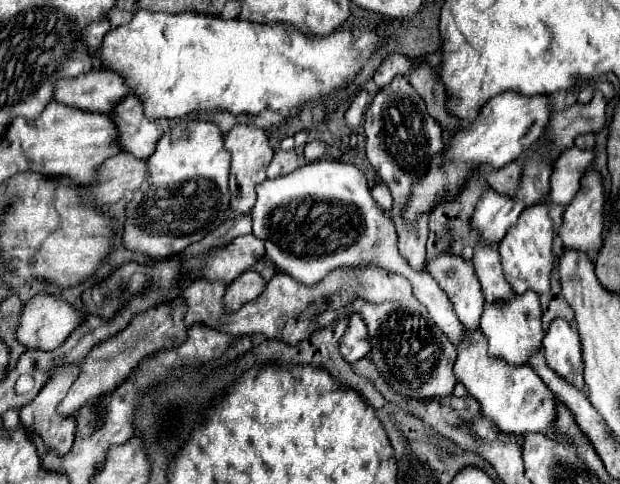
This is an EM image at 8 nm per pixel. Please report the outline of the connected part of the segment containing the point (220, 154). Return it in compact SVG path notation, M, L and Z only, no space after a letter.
M182 121L172 127L160 137L156 151L148 157L148 169L148 179L126 205L122 241L128 249L156 259L180 255L188 245L200 241L226 221L230 213L230 153L216 123Z

